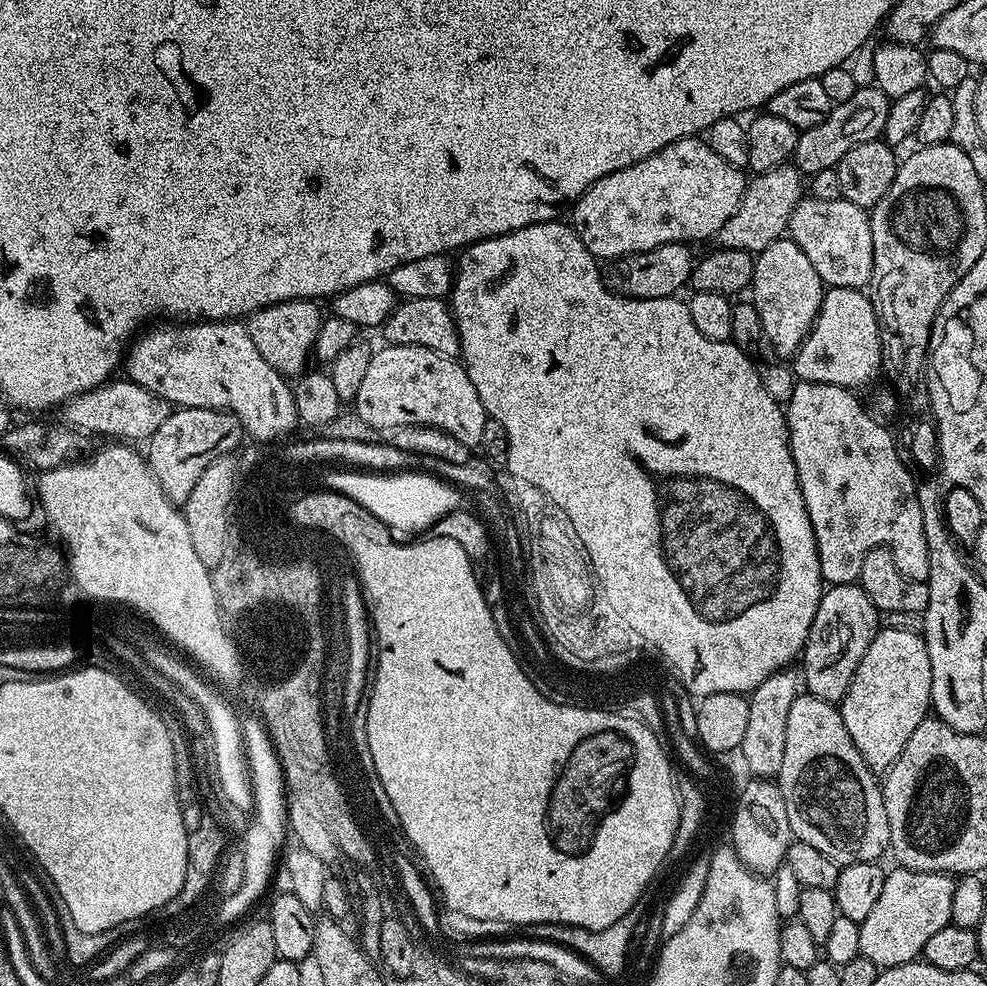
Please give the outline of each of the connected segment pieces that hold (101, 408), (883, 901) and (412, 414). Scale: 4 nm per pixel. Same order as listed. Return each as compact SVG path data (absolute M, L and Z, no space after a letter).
M116 378L96 391L63 405L62 420L68 427L76 429L81 434L94 432L98 436L112 436L108 438L115 438L120 442L147 442L154 430L158 430L158 426L162 426L162 422L170 418L173 410L173 405L158 394L138 386L133 380Z
M899 866L893 867L893 872L889 871L882 882L882 894L878 897L878 903L872 907L870 914L866 914L866 918L860 923L860 955L870 958L870 962L874 962L880 969L893 968L894 966L902 966L909 964L911 960L917 959L923 953L926 942L937 930L942 930L942 926L953 923L952 903L956 900L956 884L951 875L947 872L919 872L918 870L910 870Z
M388 344L383 347L377 347L372 353L370 367L354 401L354 411L363 420L375 424L386 422L390 428L426 424L429 428L454 434L458 442L479 446L482 429L490 417L463 363L425 346Z

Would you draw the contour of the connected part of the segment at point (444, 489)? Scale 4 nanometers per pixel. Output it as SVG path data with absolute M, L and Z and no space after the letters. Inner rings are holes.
M368 470L340 471L344 472L326 473L325 486L332 492L340 492L341 497L354 498L368 509L369 517L377 516L376 520L381 525L397 533L423 533L431 524L437 524L446 514L461 507L461 493L453 485L420 470L408 470L403 474L373 474Z

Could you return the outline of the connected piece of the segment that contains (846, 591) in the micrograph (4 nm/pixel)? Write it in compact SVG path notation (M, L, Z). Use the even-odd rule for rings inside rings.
M859 583L825 587L820 593L818 614L814 614L814 622L802 653L802 684L808 687L805 688L807 695L839 705L854 678L854 670L858 670L858 662L862 662L862 654L866 654L870 642L874 642L876 633L882 627L880 620L881 613L876 611L874 602L870 602Z

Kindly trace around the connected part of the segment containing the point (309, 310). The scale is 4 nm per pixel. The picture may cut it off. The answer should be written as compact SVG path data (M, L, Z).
M287 300L260 308L247 317L246 327L250 342L285 378L296 378L309 367L308 356L313 355L318 330L325 317L320 313L321 305L315 300Z

